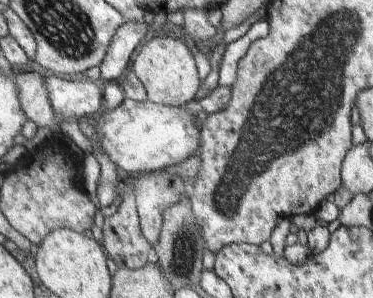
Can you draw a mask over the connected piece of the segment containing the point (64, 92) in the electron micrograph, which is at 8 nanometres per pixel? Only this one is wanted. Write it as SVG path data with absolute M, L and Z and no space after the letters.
M49 73L45 75L48 91L56 112L72 115L91 115L95 117L102 111L104 97L94 80L62 79Z

